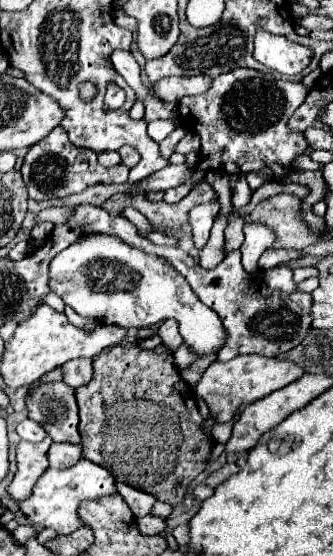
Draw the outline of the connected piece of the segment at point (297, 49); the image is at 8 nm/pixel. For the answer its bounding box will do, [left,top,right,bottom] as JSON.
[253,32,311,76]

